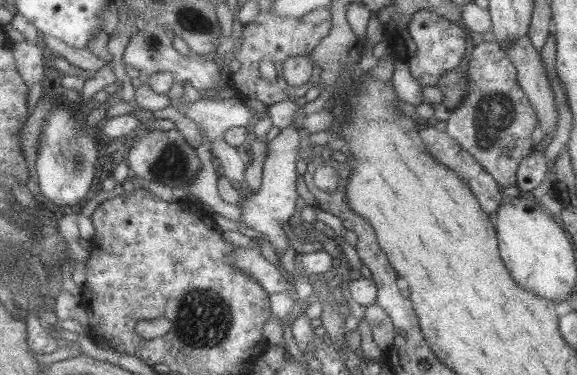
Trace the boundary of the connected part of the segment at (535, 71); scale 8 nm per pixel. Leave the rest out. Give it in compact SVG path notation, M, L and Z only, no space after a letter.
M527 34L510 45L498 44L516 68L517 84L533 107L536 119L540 120L544 137L553 137L557 113L539 53L534 49Z

